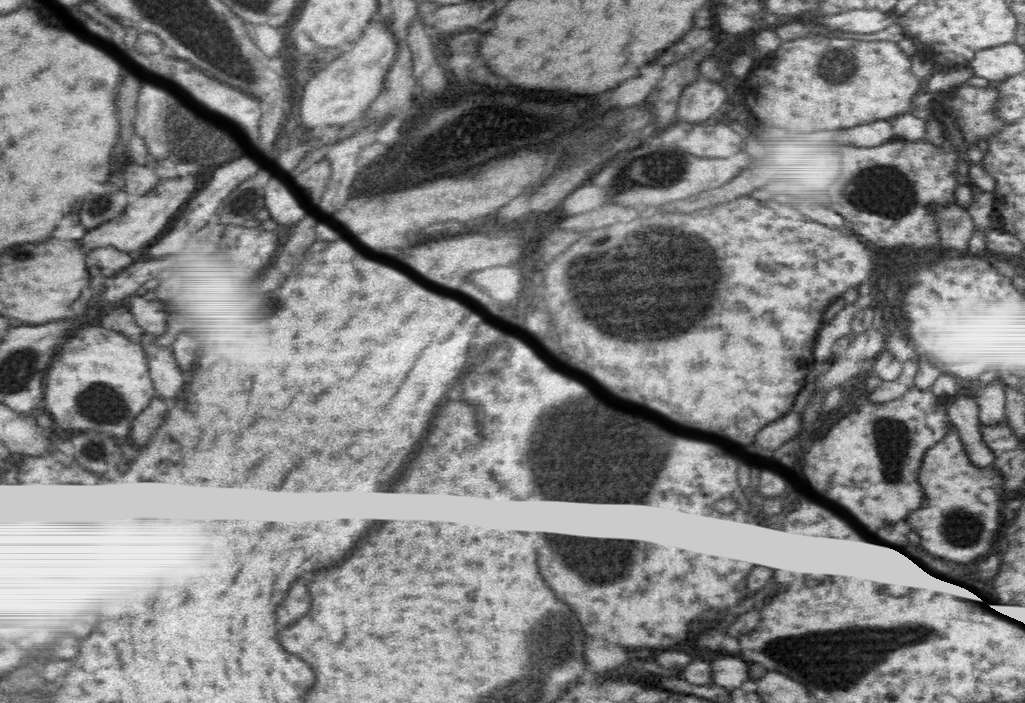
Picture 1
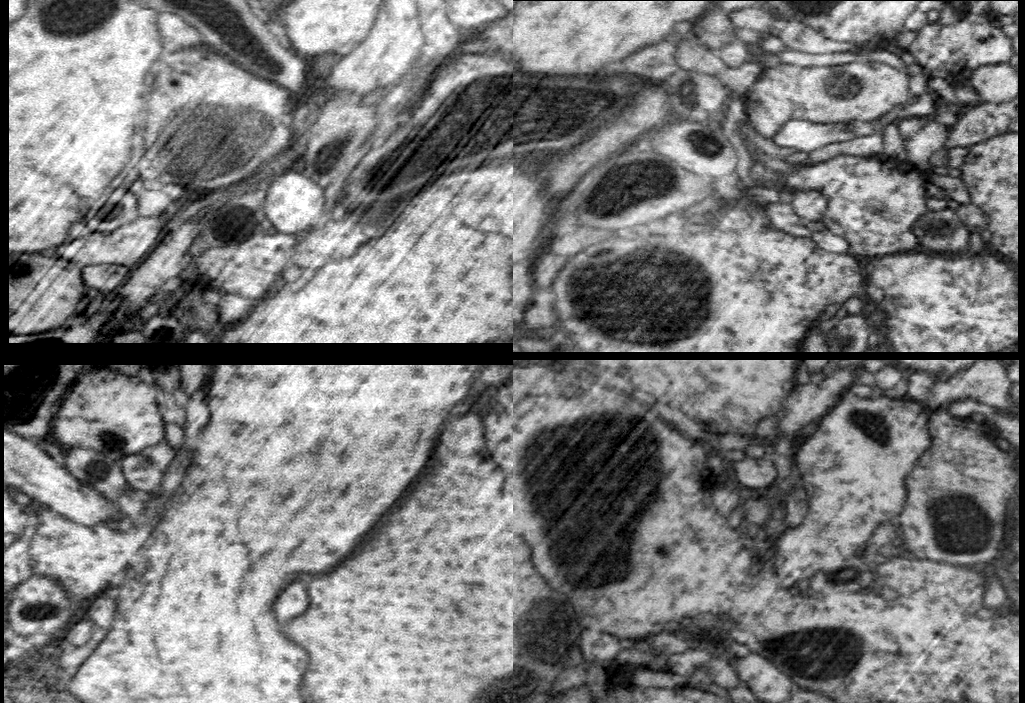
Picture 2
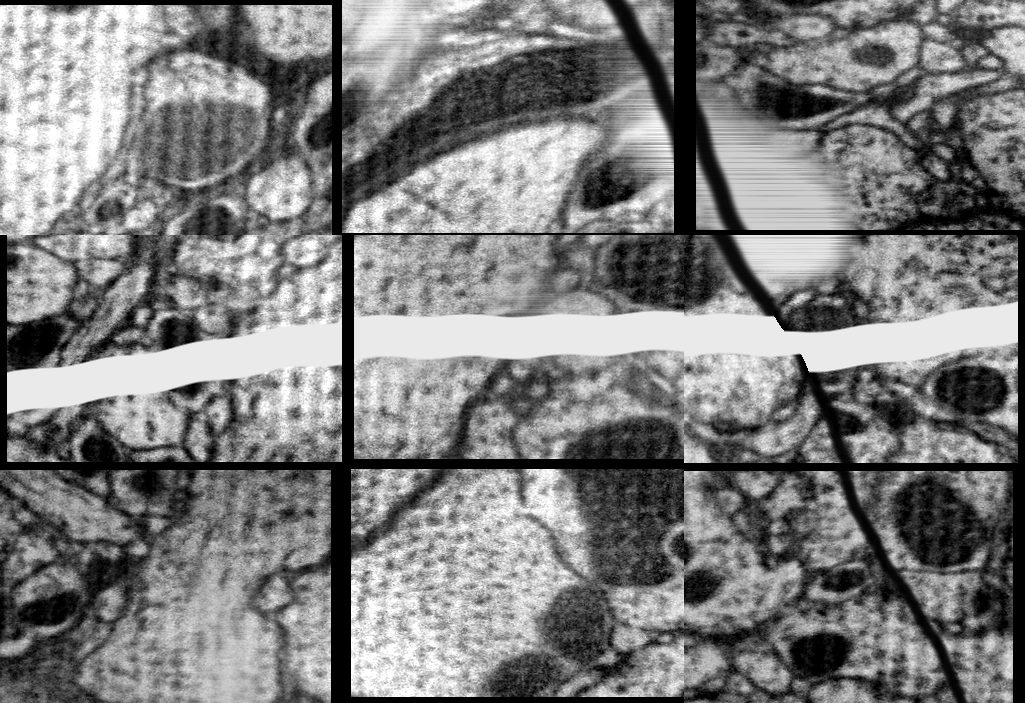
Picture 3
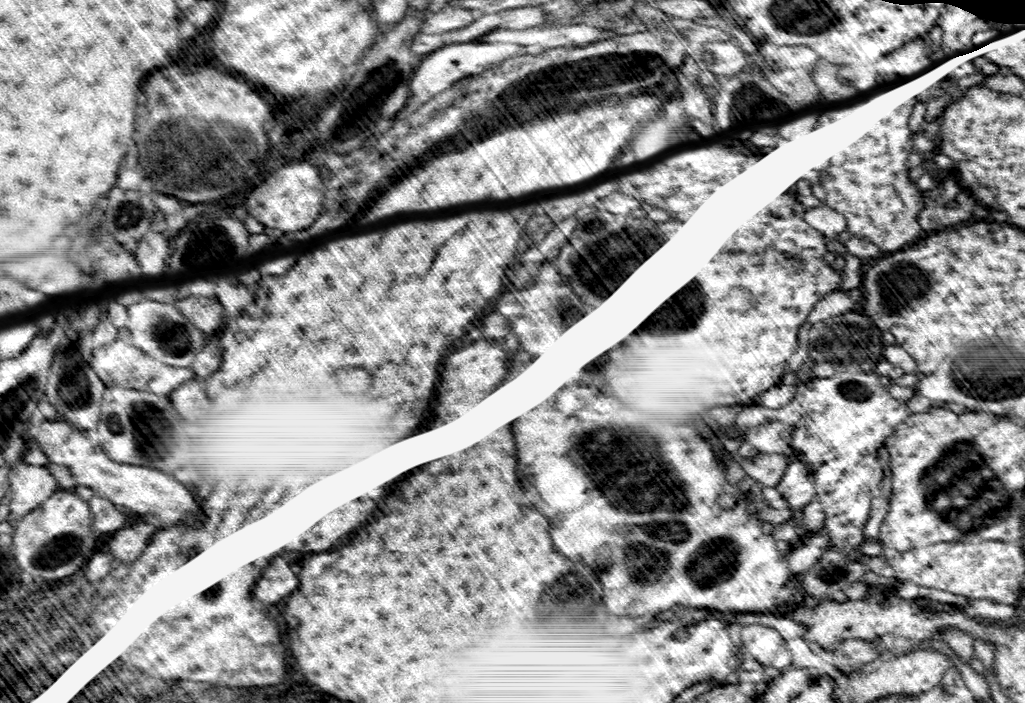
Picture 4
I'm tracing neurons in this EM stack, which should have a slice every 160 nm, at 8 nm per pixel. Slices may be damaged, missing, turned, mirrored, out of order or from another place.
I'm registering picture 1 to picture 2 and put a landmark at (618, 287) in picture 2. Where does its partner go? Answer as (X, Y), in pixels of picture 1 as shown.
(618, 279)

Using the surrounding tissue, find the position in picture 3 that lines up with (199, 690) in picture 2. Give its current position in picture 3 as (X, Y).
(187, 691)

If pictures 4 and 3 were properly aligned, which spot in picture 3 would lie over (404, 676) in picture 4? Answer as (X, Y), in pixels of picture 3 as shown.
(409, 663)

